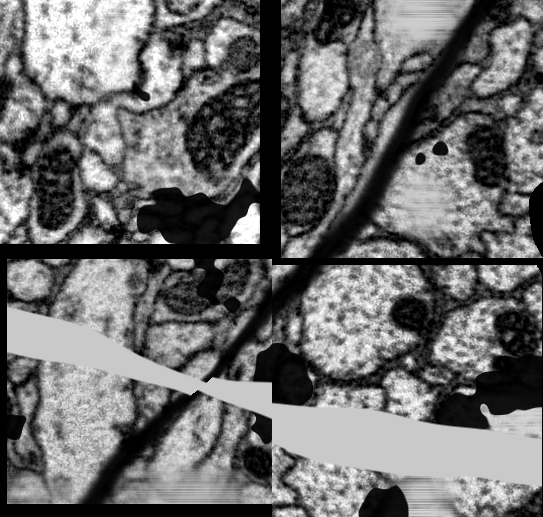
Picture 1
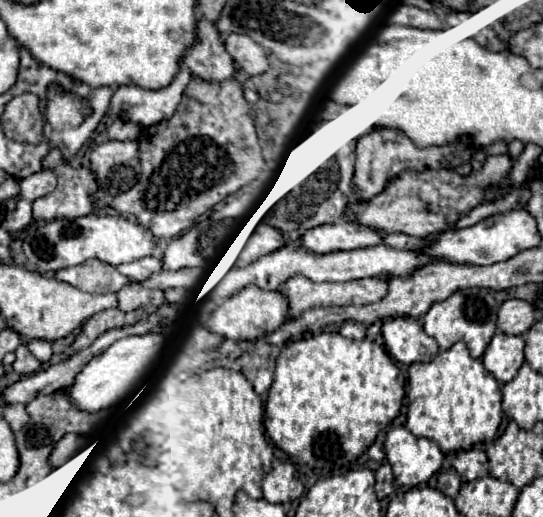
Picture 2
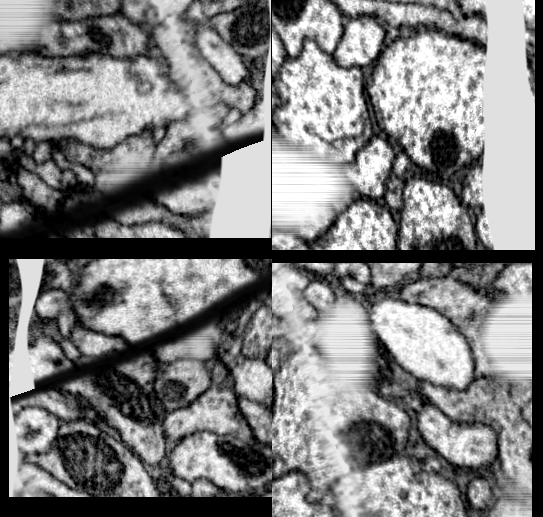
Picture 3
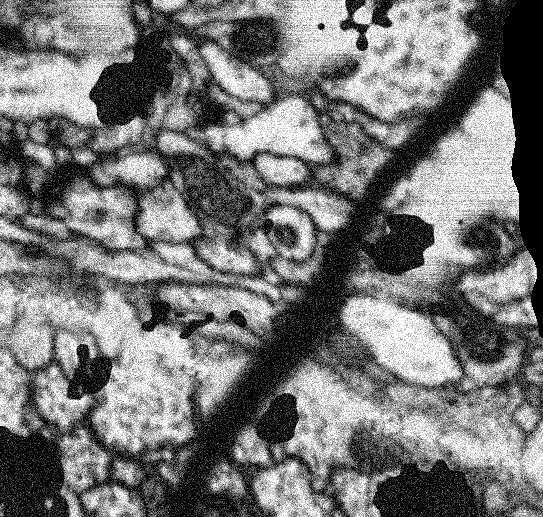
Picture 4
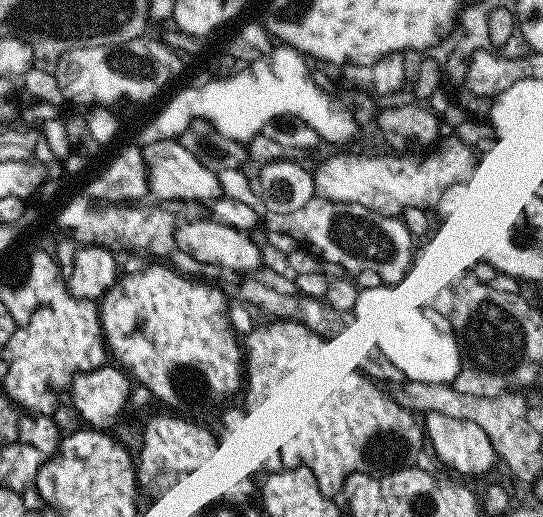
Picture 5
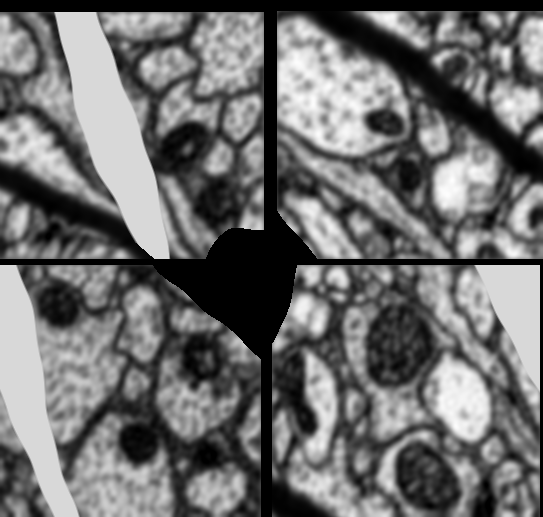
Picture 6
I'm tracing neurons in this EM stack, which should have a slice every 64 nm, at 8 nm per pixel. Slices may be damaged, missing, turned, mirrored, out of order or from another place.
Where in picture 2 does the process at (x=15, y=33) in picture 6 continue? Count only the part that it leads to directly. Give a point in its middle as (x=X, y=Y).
(x=256, y=310)

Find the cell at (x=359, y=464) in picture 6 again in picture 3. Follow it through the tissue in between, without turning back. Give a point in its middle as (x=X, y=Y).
(x=116, y=377)

